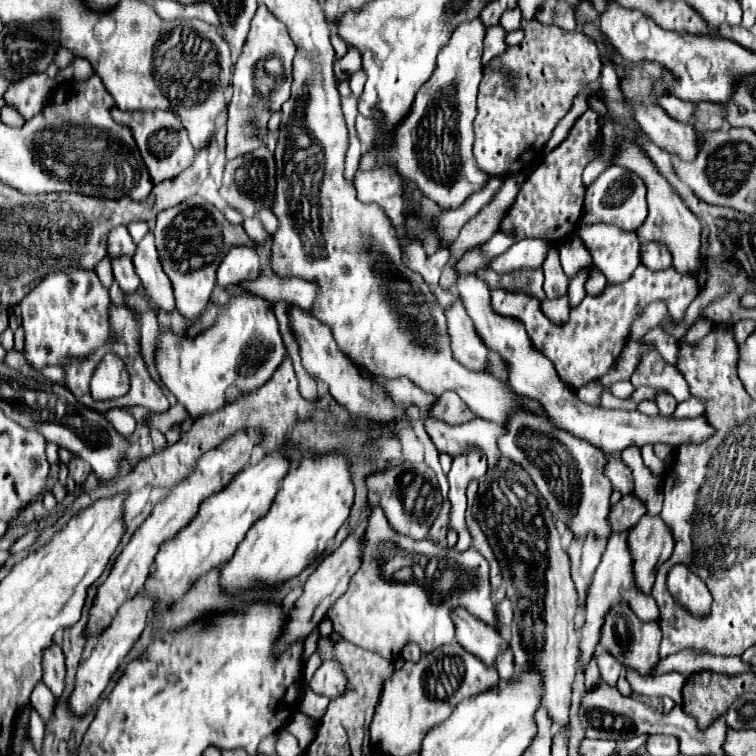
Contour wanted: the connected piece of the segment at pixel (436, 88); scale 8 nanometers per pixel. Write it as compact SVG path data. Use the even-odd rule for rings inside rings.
M479 18L461 24L437 56L433 76L421 86L405 122L393 132L389 148L371 148L361 156L361 168L397 164L403 178L413 180L419 190L443 210L459 208L473 192L485 188L489 176L477 168L473 158L473 118L477 86L481 82L481 50L485 26Z

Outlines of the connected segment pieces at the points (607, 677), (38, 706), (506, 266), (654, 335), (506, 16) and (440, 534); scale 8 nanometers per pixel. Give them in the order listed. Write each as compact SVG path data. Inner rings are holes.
M607 652L599 654L597 656L597 666L599 666L599 674L601 674L601 680L607 682L609 686L615 686L619 674L621 674L621 664Z
M45 684L37 686L37 690L33 690L31 706L37 710L41 720L45 724L49 724L49 720L53 718L53 710L55 710L55 698L53 698L53 694L49 694L49 690L45 690Z
M519 240L509 248L509 252L497 256L491 262L491 268L499 274L521 270L521 268L535 268L545 262L545 254L549 250L549 244L543 240Z
M655 326L653 330L649 330L641 342L647 346L647 348L655 348L657 352L661 352L661 356L665 358L665 362L669 364L675 364L677 362L677 340L667 334L661 326Z
M517 8L505 10L503 16L501 16L501 20L499 20L499 24L503 26L505 32L515 32L515 30L519 30L519 28L521 28L521 22L523 22L521 10L517 10Z
M443 502L443 510L441 510L441 514L437 516L435 524L431 526L429 538L439 538L439 540L443 540L443 538L447 536L447 522L449 522L449 508L451 508L451 504L449 504L449 502Z

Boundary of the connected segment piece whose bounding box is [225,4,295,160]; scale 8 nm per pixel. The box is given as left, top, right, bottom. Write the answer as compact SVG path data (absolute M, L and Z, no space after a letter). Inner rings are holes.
M261 4L253 16L245 46L241 56L235 62L233 78L231 78L231 88L233 96L227 106L229 110L229 120L227 120L227 160L233 160L237 156L249 154L257 150L267 138L267 122L271 116L271 100L289 98L289 88L291 88L291 62L295 56L295 44L289 38L285 26L273 18ZM271 60L279 60L277 70L267 70L265 64ZM267 92L267 94L265 94Z

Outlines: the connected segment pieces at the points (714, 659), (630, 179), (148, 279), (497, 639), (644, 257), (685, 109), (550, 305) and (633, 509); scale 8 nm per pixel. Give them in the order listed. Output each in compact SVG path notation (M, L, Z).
M677 652L665 660L661 660L655 668L655 674L667 674L667 672L679 672L685 678L697 672L705 670L715 670L715 672L725 672L725 674L741 674L749 672L751 666L741 662L739 658L723 658L723 656L713 656L713 654L699 654L699 652Z
M611 166L599 174L599 178L587 188L585 206L583 206L583 222L605 222L615 224L625 232L635 232L647 218L647 202L645 202L645 186L635 174L629 170L621 170L619 166Z
M153 230L145 234L145 238L137 244L137 252L133 256L133 264L137 270L137 276L141 278L141 284L147 292L147 296L153 300L153 304L161 310L175 310L173 306L173 290L169 286L169 278L165 278L165 272L159 262L159 254L155 248Z
M461 606L453 608L451 618L455 624L455 640L487 666L495 666L497 654L507 648L507 642L499 636L499 632Z
M651 242L651 244L643 244L639 250L641 256L641 264L653 272L657 270L667 270L671 266L671 254L665 246Z
M663 96L663 98L659 98L657 104L659 104L659 108L665 110L665 114L679 120L679 122L692 120L695 106L691 102L681 102L679 98L673 98L673 96Z
M567 296L559 298L559 300L541 300L541 312L555 324L567 322L567 318L569 318Z
M629 494L623 496L615 506L611 506L607 520L613 532L625 532L631 530L643 514L645 514L645 504L637 496Z

